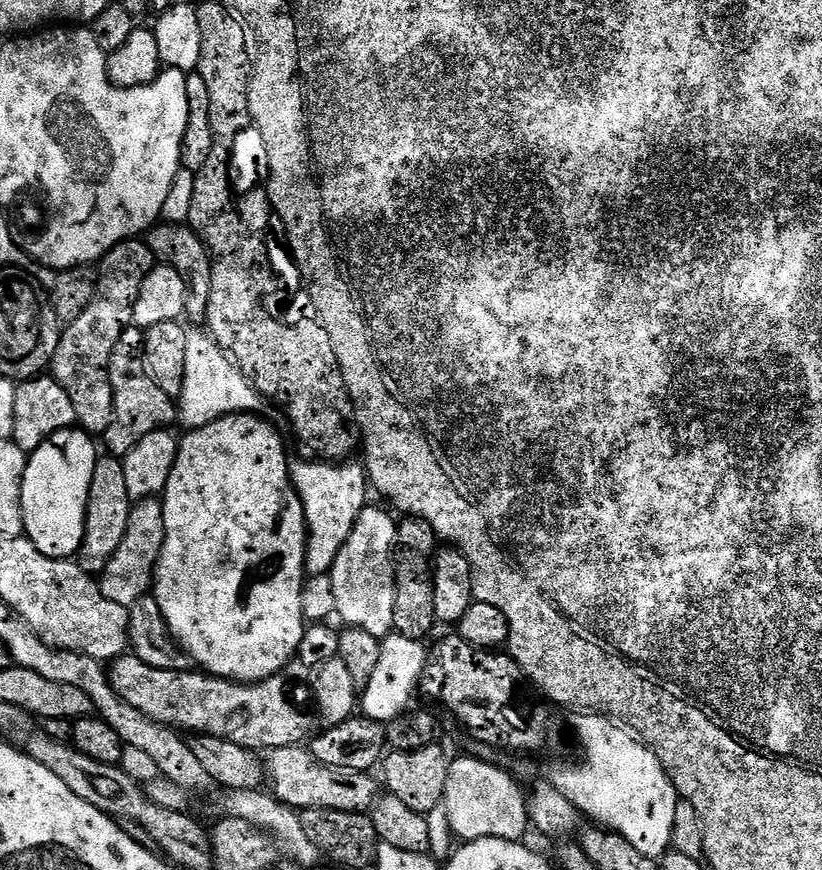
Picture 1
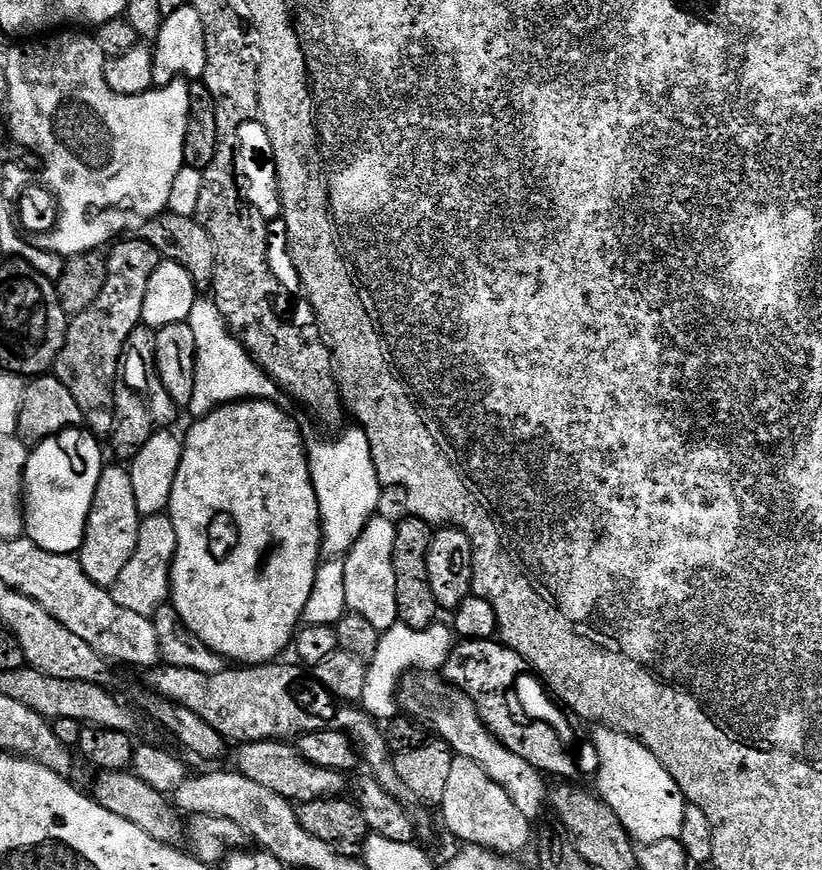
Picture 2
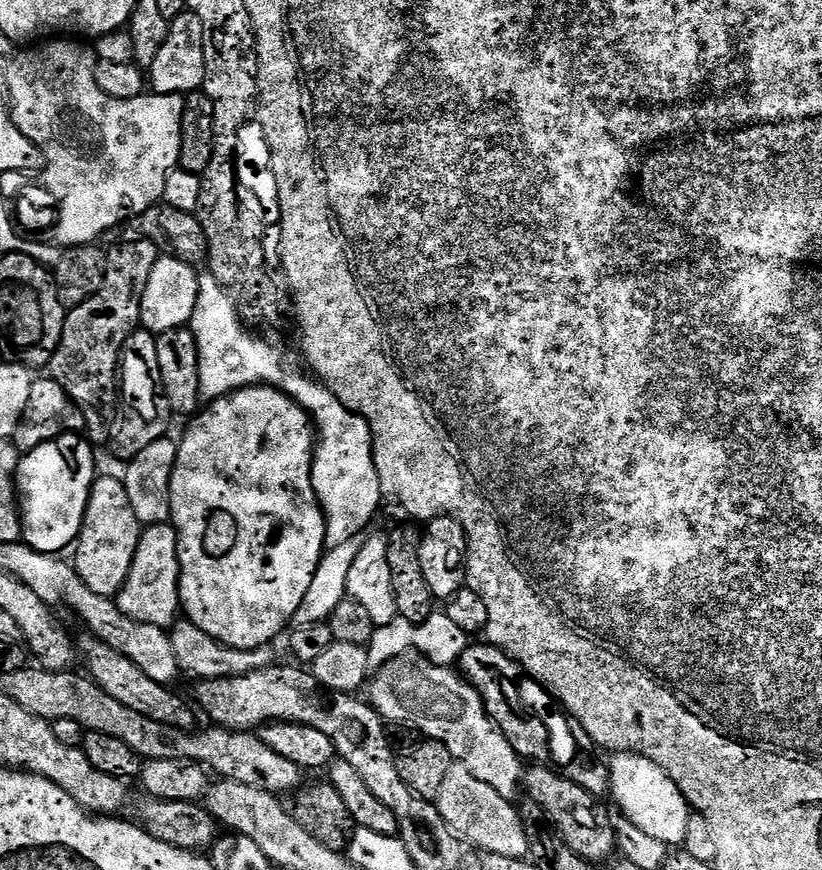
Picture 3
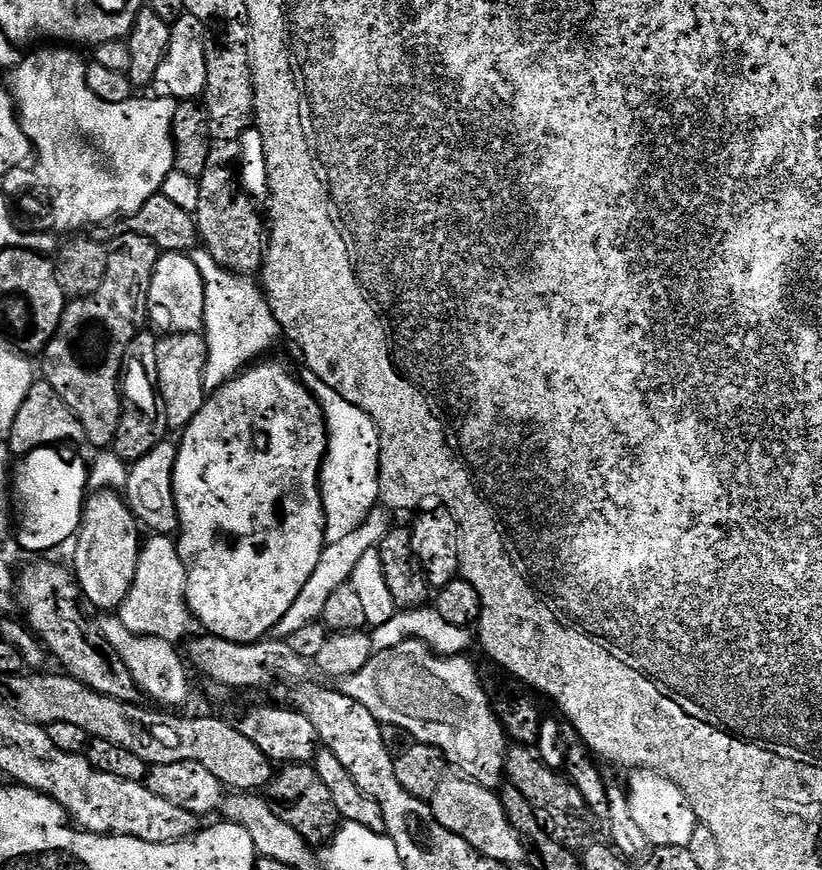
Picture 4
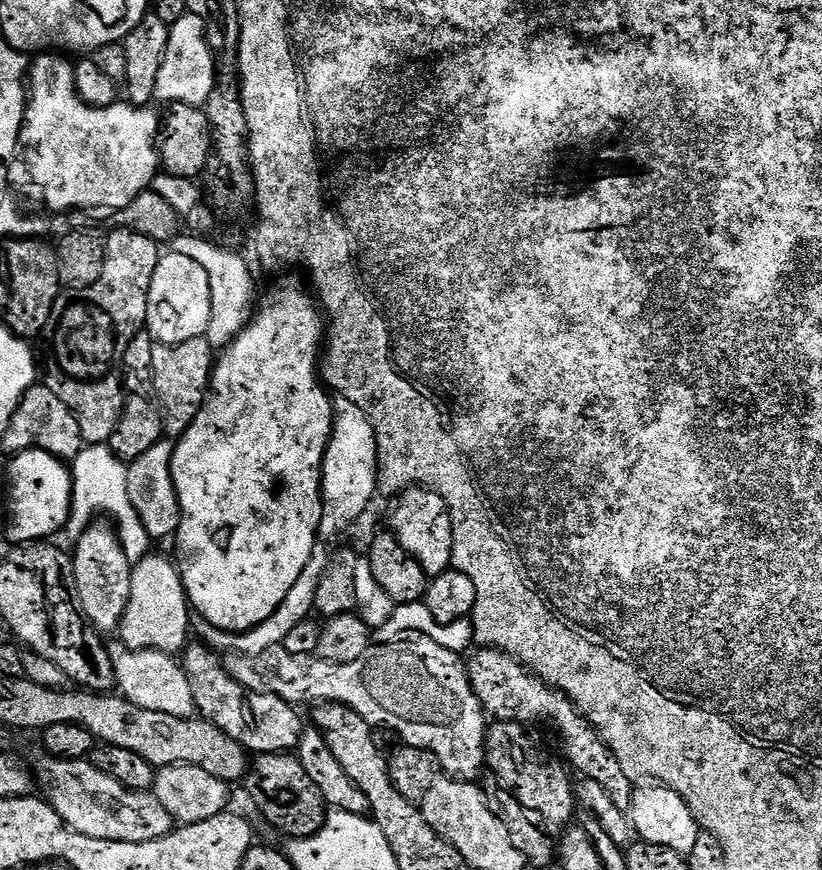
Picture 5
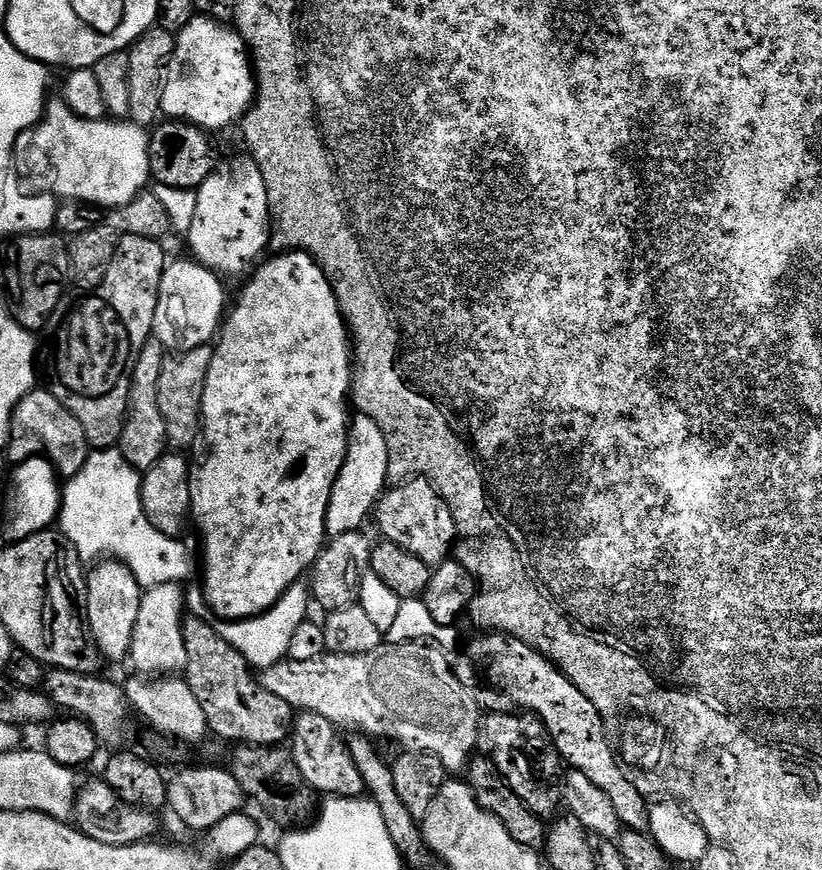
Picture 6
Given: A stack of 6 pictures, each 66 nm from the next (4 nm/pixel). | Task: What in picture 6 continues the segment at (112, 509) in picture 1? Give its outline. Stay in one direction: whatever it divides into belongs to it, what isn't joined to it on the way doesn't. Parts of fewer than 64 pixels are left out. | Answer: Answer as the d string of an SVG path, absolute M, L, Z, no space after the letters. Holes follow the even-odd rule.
M104 558L87 573L88 596L86 601L86 627L90 639L105 661L129 659L134 638L134 626L138 622L138 610L142 589L127 565L119 560Z

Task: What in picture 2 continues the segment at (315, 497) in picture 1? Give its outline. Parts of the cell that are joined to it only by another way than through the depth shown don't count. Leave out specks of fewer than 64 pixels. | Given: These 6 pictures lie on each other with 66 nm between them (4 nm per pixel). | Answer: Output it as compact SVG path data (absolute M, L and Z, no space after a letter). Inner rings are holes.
M359 426L351 427L337 440L320 440L317 444L309 443L306 448L310 478L320 507L320 551L328 558L343 557L354 546L354 542L358 542L362 530L377 515L379 508L376 507L380 504L382 493L380 479L374 470L374 458L370 454L370 442Z

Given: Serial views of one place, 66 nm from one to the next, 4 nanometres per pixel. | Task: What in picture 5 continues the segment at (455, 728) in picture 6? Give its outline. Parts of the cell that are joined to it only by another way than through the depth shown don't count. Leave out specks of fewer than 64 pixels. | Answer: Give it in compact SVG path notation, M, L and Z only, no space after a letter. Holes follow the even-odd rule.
M405 638L373 647L364 659L349 664L335 664L315 654L290 654L290 650L277 646L257 656L232 654L232 657L227 657L226 667L228 673L248 692L274 694L293 706L344 704L367 724L381 724L397 732L407 747L430 750L440 759L440 767L449 777L476 782L481 779L480 771L486 768L486 741L490 724L468 679L465 661L463 664L460 660L461 653L444 649L438 642L427 638Z

